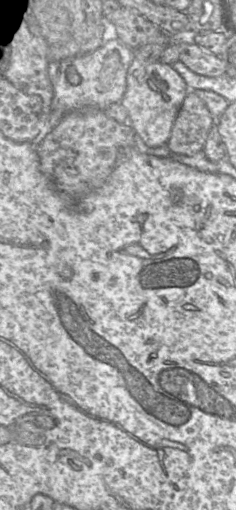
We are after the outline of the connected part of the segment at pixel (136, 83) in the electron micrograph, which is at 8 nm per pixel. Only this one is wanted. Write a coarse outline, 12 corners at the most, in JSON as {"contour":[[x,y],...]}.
{"contour":[[134,57],[120,101],[149,147],[168,142],[190,89]]}

